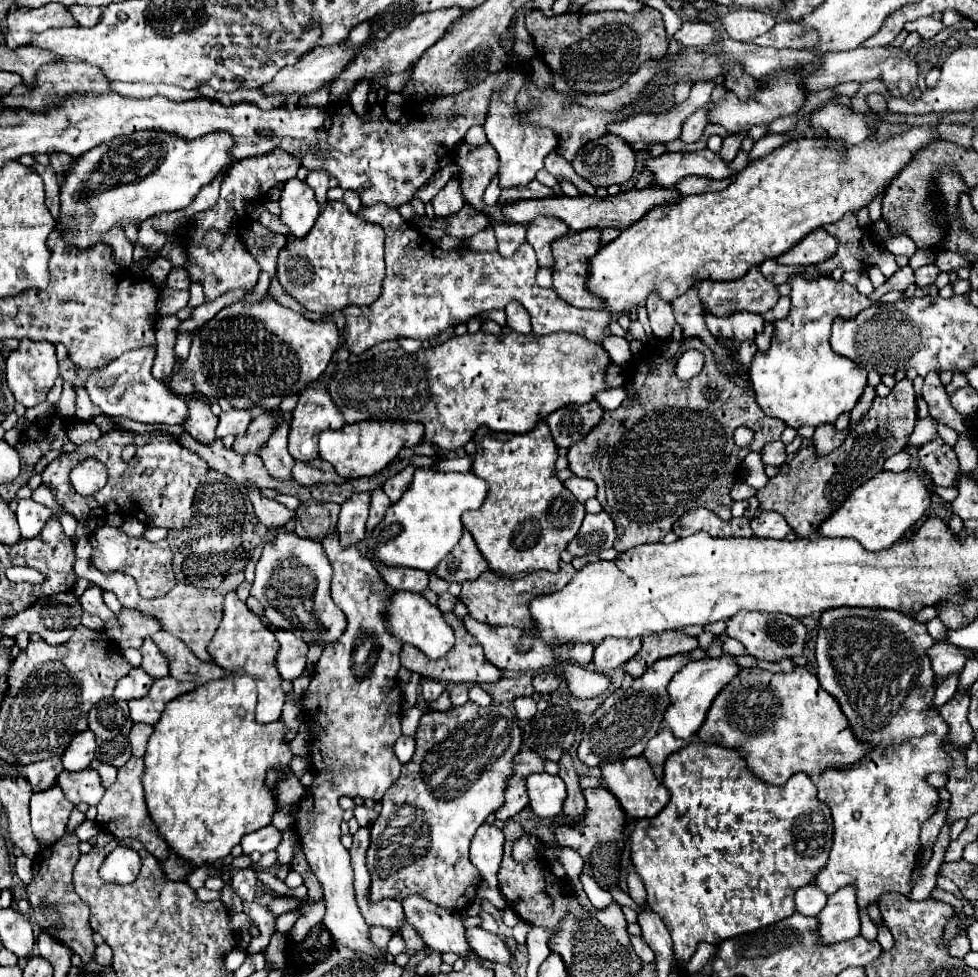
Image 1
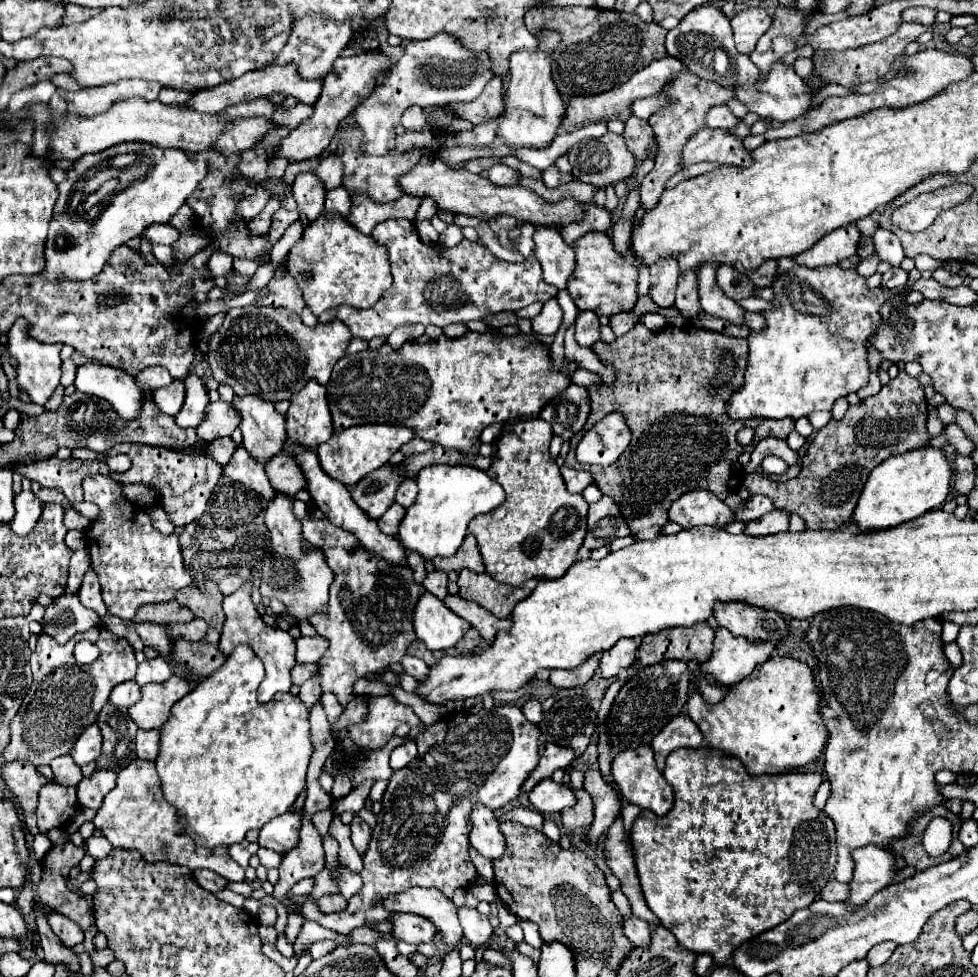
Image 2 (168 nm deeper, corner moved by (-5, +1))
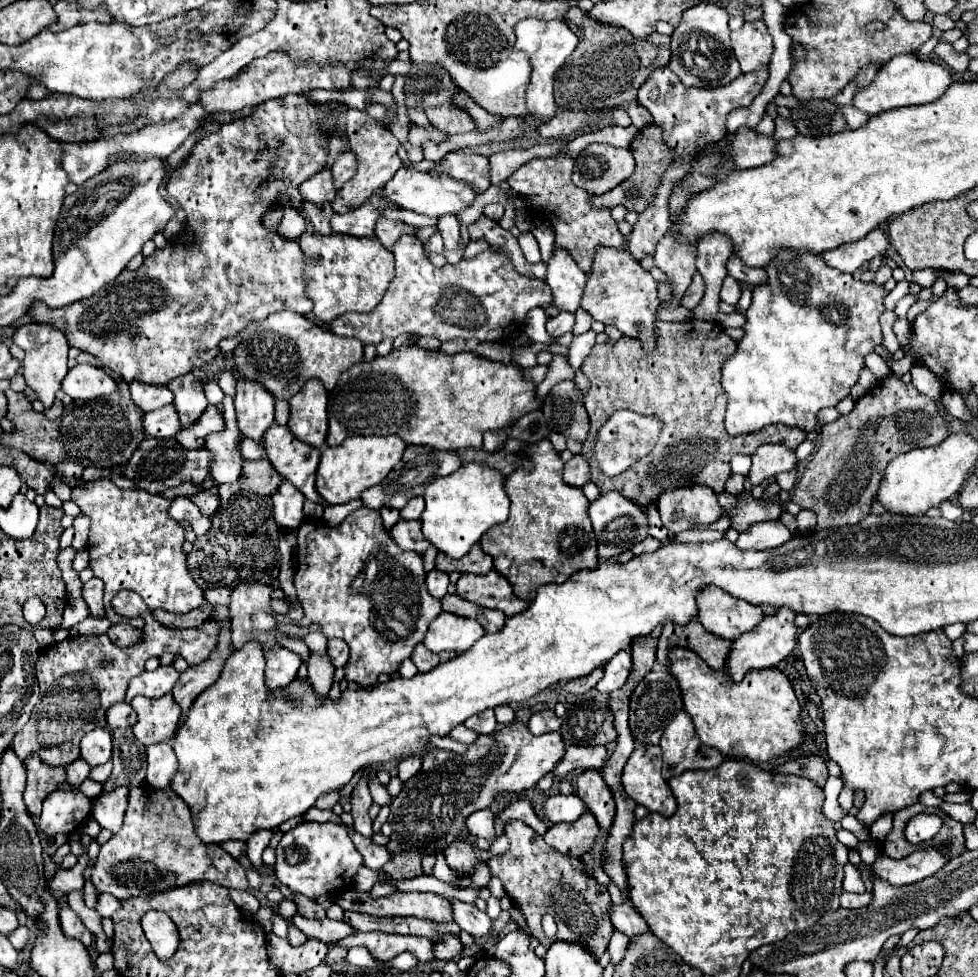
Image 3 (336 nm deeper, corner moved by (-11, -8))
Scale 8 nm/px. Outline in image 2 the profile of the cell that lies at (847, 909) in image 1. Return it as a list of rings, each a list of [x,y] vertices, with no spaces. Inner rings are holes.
[[[862,847],[854,855],[854,877],[850,881],[850,897],[844,901],[848,905],[864,905],[874,893],[890,885],[894,877],[894,859],[888,851],[880,847]]]

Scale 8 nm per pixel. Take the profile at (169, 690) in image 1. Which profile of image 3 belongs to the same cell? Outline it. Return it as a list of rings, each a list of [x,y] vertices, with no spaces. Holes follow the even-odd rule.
[[[170,694],[162,698],[136,696],[130,706],[138,714],[138,722],[134,724],[132,732],[138,740],[144,740],[144,746],[174,738],[176,724],[180,718],[180,706],[172,702]]]

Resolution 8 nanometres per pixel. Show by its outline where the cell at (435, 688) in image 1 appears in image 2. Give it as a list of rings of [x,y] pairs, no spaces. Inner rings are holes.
[[[404,655],[400,663],[402,663],[404,671],[406,671],[408,675],[412,675],[414,679],[418,679],[418,681],[426,681],[426,679],[428,679],[428,671],[430,671],[430,667],[428,667],[424,661],[420,661],[418,657]]]

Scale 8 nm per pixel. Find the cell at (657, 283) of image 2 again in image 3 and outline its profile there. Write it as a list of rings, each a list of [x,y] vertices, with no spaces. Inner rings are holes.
[[[668,232],[656,244],[654,262],[662,272],[670,276],[674,288],[674,298],[670,308],[676,308],[680,304],[682,294],[690,286],[690,278],[696,274],[696,252],[692,246],[678,242],[676,236]]]

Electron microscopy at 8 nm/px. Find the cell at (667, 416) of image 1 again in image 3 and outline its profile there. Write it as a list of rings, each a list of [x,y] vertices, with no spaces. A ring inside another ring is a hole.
[[[684,320],[684,322],[658,322],[658,350],[646,354],[638,340],[620,338],[618,342],[596,344],[582,364],[582,372],[590,380],[590,392],[584,396],[584,406],[590,416],[590,436],[584,442],[582,454],[590,462],[592,482],[600,490],[618,490],[626,498],[634,498],[646,510],[648,502],[656,502],[662,490],[672,490],[688,484],[706,484],[714,492],[722,492],[734,454],[754,454],[760,444],[776,442],[796,450],[804,442],[802,428],[786,426],[786,430],[760,430],[758,434],[730,436],[724,430],[726,392],[720,386],[720,366],[726,354],[734,352],[736,342],[726,336],[724,328],[716,322]],[[616,410],[632,410],[638,414],[656,414],[664,422],[664,430],[654,452],[622,474],[610,478],[598,468],[592,446],[602,424]]]

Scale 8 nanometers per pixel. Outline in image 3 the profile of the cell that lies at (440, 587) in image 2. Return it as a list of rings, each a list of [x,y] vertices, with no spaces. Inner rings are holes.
[[[430,570],[426,574],[426,586],[428,586],[428,592],[434,596],[434,598],[444,598],[446,596],[446,588],[448,588],[448,574],[446,572],[440,572],[440,570]]]

